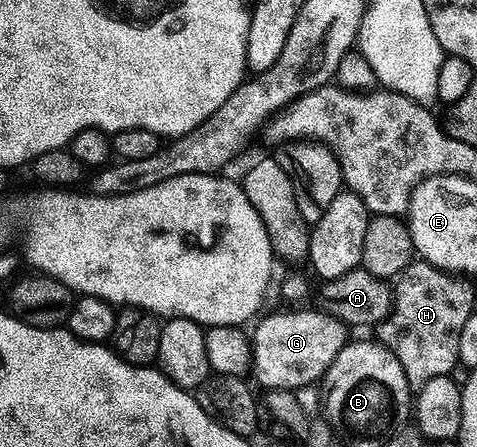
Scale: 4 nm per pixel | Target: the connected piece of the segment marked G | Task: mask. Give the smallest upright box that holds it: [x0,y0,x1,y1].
[251,307,347,391]

